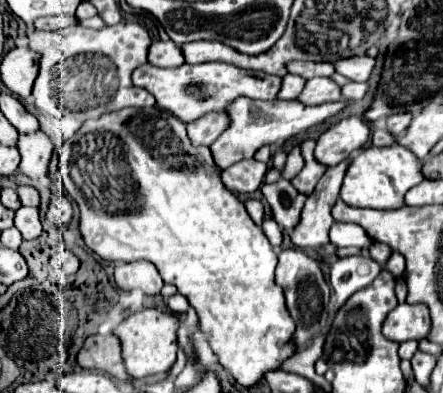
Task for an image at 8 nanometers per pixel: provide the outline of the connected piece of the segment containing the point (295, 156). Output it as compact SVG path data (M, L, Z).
M295 146L287 156L287 162L285 162L285 168L281 170L281 176L285 178L285 180L291 180L291 178L295 178L301 169L304 166L304 161L301 156L301 152L298 146Z

